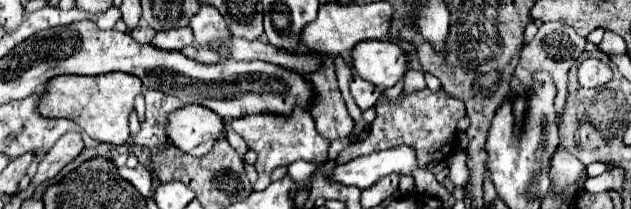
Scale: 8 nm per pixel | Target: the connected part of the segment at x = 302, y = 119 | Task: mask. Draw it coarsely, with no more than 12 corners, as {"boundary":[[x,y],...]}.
{"boundary":[[303,108],[279,116],[243,116],[231,126],[255,148],[259,180],[295,160],[323,164],[329,140]]}

